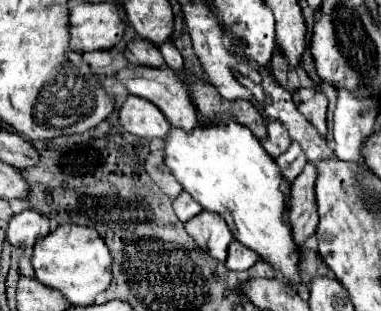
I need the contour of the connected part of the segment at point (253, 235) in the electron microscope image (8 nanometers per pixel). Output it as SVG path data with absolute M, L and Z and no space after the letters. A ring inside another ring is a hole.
M232 122L228 126L198 126L194 132L172 128L164 142L166 166L182 188L204 210L226 218L238 242L258 252L266 264L284 274L292 286L298 286L300 250L290 236L290 224L284 220L290 204L290 184L254 134Z

